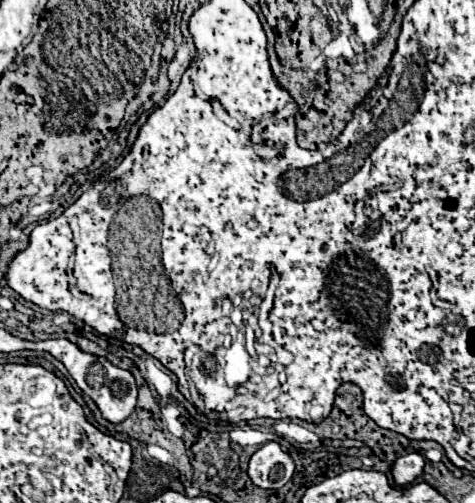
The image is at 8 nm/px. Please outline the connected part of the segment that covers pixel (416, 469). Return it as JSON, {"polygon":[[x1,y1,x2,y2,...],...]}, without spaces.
{"polygon":[[409,453,409,455,399,457,393,463,393,479,395,479,395,483,397,485,411,483,413,479,417,479,423,473,423,465,425,465,425,459,423,459,421,453]]}

